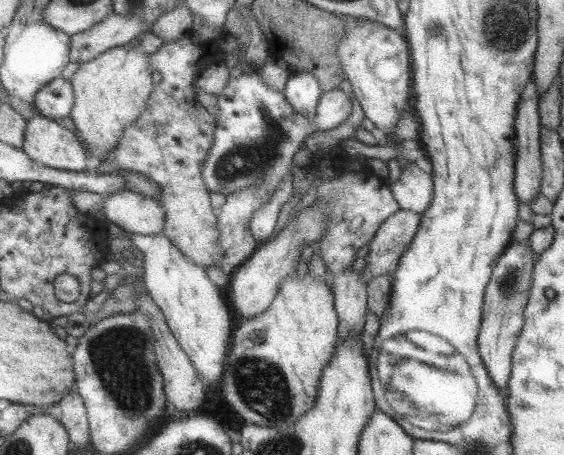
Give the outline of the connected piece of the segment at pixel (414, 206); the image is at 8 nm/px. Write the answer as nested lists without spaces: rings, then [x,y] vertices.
[[[408,162],[403,165],[400,178],[391,184],[391,189],[400,209],[422,214],[429,209],[433,199],[433,176],[423,172],[417,164]]]

